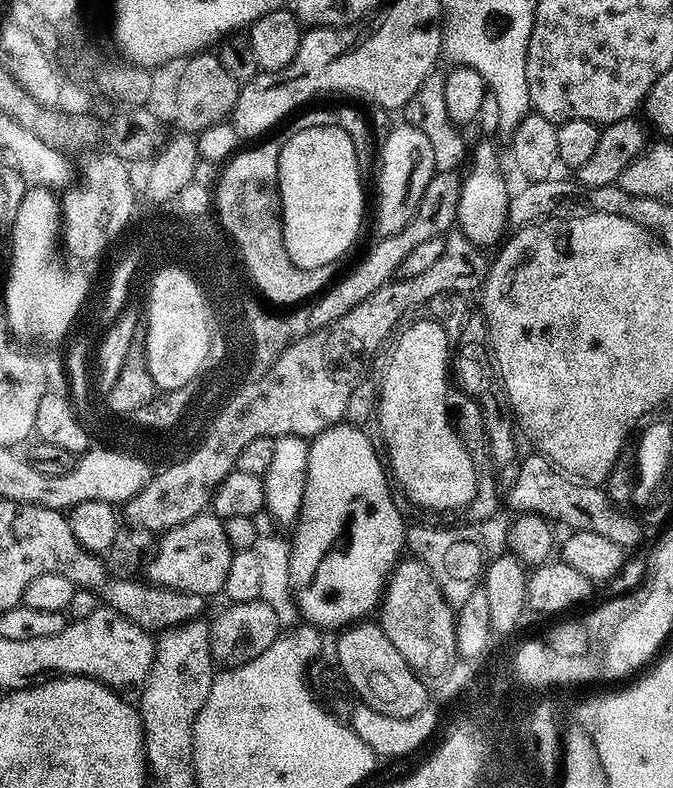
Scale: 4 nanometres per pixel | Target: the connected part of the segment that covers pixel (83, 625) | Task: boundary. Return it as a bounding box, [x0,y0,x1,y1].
[38,606,158,690]

